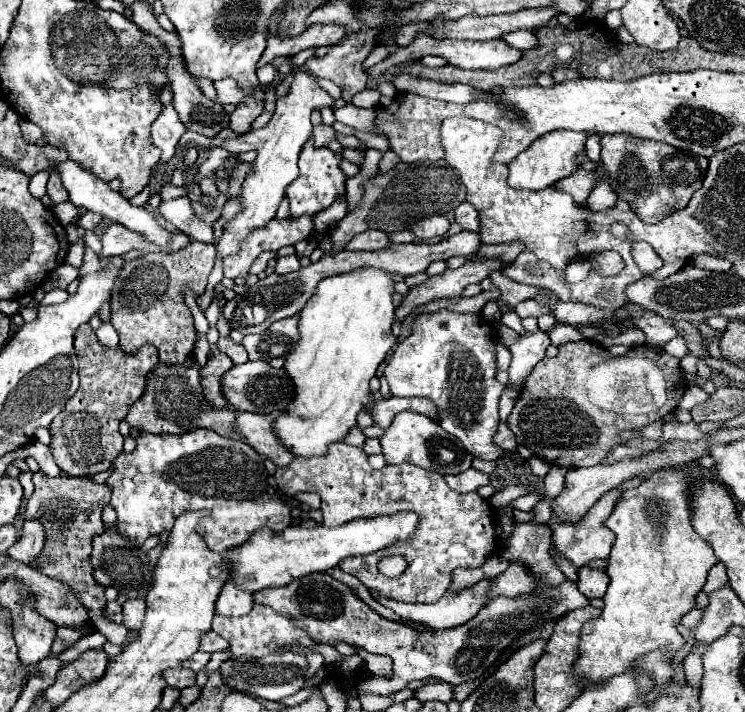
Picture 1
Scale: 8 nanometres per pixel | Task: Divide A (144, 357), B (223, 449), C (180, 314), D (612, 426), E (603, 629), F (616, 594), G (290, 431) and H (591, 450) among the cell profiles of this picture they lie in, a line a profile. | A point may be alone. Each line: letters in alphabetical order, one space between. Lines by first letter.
A
B
C
D H
E F
G

